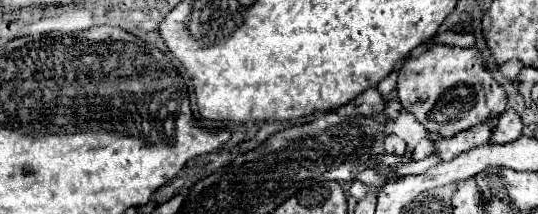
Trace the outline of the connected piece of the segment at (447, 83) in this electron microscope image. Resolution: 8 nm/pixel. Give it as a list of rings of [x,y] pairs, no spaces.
[[[433,45],[419,57],[405,59],[399,69],[397,93],[399,93],[399,101],[405,107],[405,111],[413,113],[417,121],[429,133],[435,133],[439,137],[453,137],[459,131],[467,131],[475,125],[487,123],[491,117],[499,117],[507,105],[507,93],[503,85],[499,85],[493,79],[493,73],[483,65],[481,53],[475,47],[461,49],[461,47],[449,47],[449,45]]]

